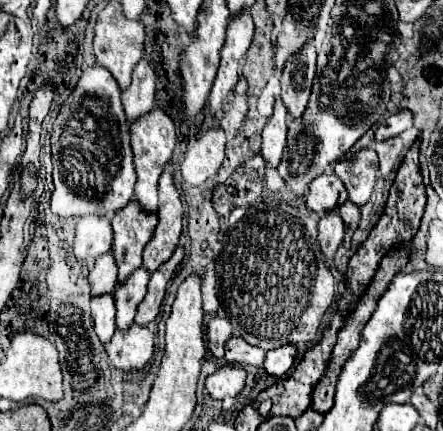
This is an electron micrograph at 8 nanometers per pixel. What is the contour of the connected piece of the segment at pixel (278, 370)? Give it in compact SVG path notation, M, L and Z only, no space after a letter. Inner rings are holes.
M286 344L282 348L274 348L274 350L268 352L268 356L264 360L264 368L266 368L268 374L280 378L292 368L296 356L298 356L298 346L294 346L294 344Z

